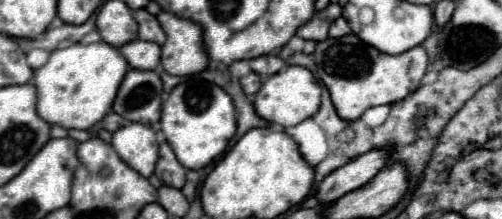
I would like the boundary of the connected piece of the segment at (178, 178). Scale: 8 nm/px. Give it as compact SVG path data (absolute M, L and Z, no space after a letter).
M168 142L160 144L160 158L158 158L158 164L156 164L156 176L166 186L172 186L172 188L182 188L184 186L186 168L176 160Z

